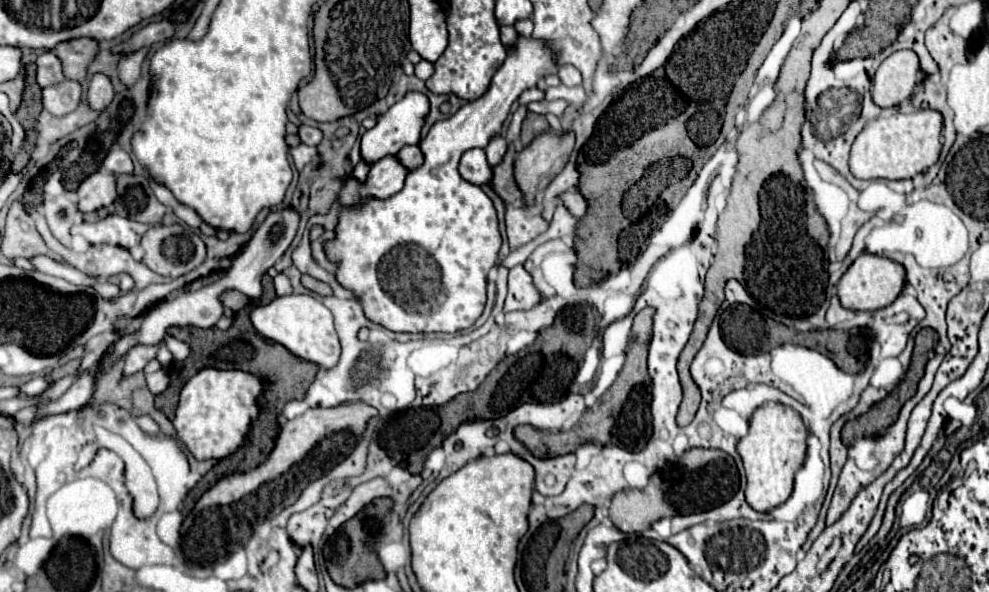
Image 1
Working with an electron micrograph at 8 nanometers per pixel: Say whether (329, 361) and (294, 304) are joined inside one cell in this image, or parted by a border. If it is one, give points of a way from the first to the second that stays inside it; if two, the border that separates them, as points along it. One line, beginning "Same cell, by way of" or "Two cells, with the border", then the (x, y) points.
Same cell, by way of (306, 335)

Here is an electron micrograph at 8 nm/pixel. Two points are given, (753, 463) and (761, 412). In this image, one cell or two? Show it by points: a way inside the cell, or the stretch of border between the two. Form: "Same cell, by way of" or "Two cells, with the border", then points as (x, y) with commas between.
Same cell, by way of (767, 437)

